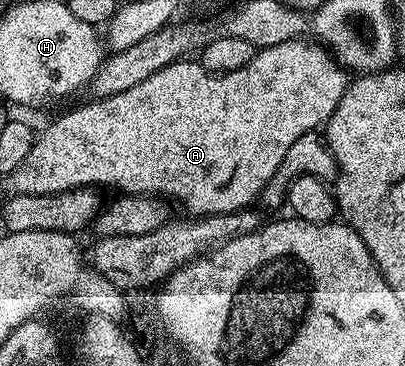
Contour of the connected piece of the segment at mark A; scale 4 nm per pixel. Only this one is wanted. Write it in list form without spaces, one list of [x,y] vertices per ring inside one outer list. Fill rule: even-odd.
[[[306,38],[280,42],[271,48],[255,51],[252,62],[235,72],[210,72],[202,67],[197,59],[187,58],[178,60],[174,64],[164,66],[156,74],[144,78],[140,86],[132,86],[132,90],[124,90],[118,94],[92,98],[80,106],[70,109],[52,121],[42,132],[35,137],[35,142],[21,164],[24,172],[18,172],[18,190],[26,195],[59,194],[76,188],[101,188],[110,186],[118,188],[124,194],[136,196],[157,196],[167,201],[179,200],[187,208],[189,215],[194,218],[203,216],[224,216],[227,212],[239,212],[242,208],[250,208],[253,200],[257,201],[270,183],[270,179],[278,173],[278,167],[284,162],[284,154],[288,154],[288,146],[296,142],[304,134],[321,129],[330,115],[336,110],[340,98],[344,98],[348,83],[347,69],[343,68],[321,44],[311,42]]]

